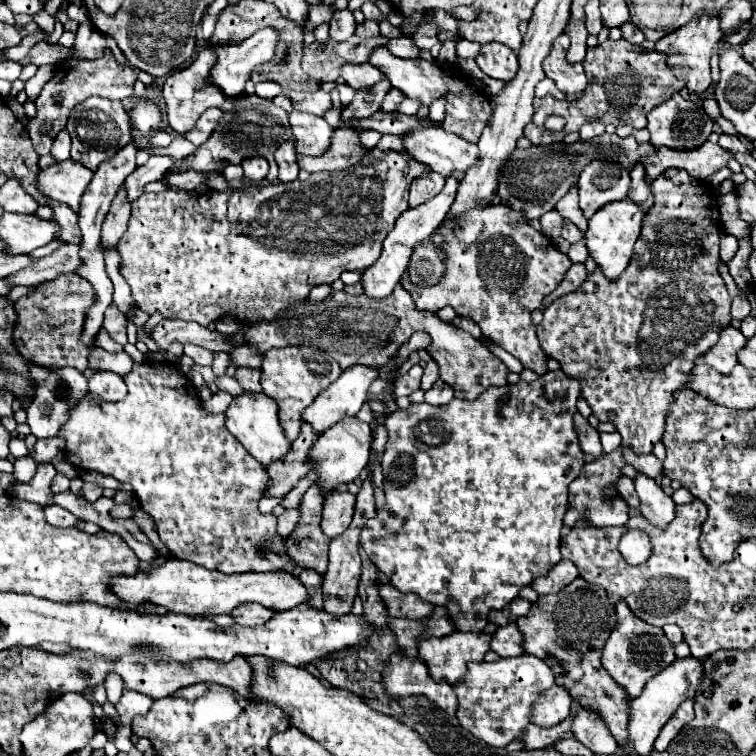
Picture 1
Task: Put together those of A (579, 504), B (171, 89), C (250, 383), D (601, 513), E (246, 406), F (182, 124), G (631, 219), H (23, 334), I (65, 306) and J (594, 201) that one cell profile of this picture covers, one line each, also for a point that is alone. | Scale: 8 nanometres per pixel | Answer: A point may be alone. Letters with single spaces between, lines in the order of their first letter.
A D
B F
C
E
G
H I
J

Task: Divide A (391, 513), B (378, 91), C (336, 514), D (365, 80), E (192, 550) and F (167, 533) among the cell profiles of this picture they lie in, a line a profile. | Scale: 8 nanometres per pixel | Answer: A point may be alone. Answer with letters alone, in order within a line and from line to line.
A
B
C
D
E F

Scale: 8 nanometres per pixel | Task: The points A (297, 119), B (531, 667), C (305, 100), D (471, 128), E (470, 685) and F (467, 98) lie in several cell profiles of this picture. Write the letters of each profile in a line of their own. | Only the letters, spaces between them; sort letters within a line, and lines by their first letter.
A
B E
C
D F

